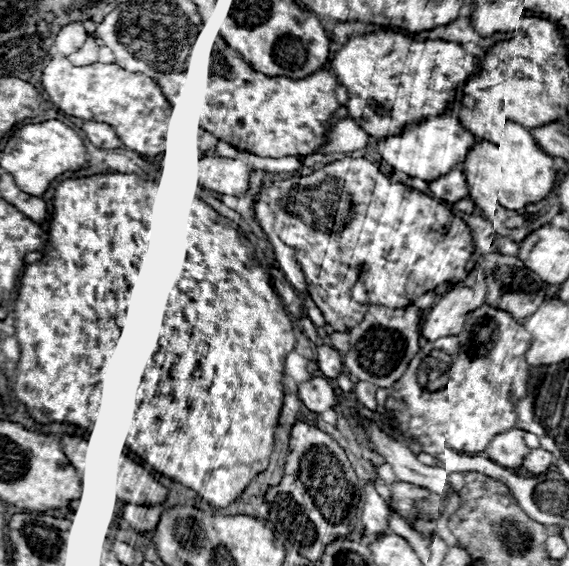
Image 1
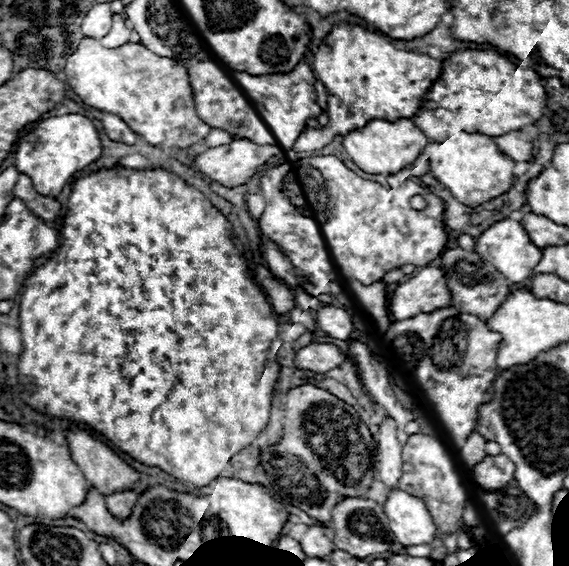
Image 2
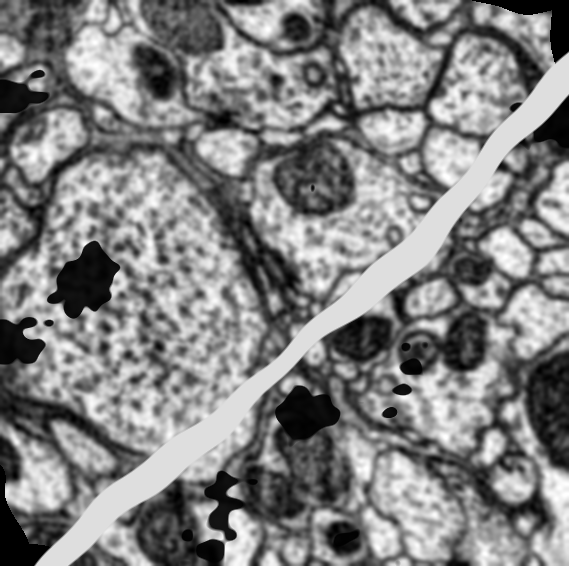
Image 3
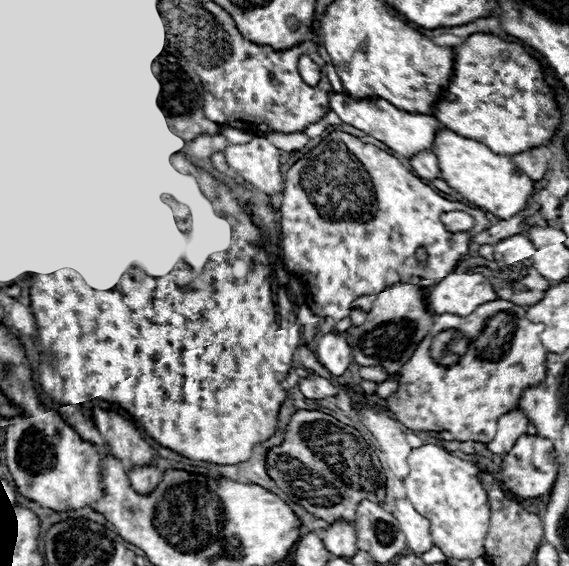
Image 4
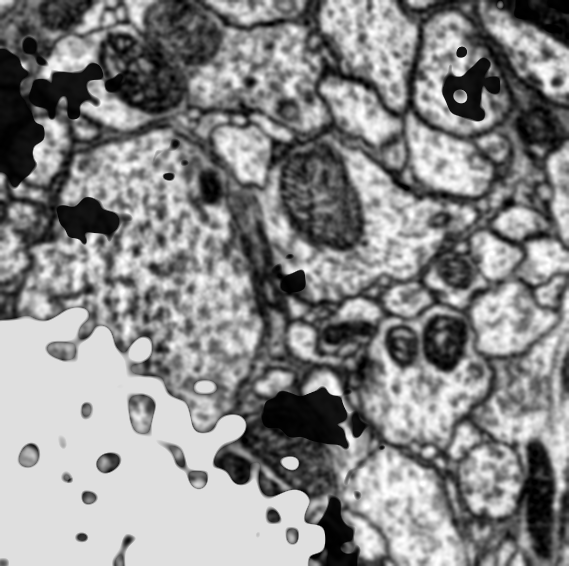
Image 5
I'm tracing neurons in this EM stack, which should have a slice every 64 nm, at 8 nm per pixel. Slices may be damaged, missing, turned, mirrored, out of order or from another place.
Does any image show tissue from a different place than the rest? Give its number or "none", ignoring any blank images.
none

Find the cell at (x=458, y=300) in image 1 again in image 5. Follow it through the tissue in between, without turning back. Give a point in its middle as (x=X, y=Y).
(x=405, y=300)

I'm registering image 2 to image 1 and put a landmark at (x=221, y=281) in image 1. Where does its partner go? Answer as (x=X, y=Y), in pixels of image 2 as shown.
(x=200, y=280)

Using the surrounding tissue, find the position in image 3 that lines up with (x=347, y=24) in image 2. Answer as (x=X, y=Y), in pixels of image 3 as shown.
(x=372, y=16)

